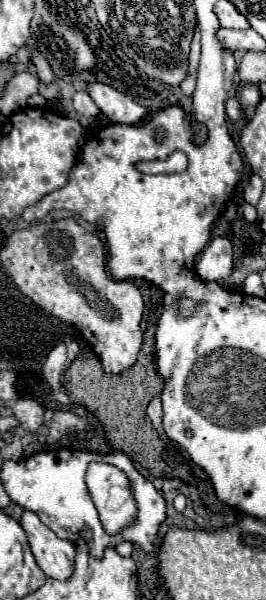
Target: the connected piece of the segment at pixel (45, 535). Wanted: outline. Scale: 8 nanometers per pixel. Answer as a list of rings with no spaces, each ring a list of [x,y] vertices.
[[[24,512],[20,524],[28,536],[30,550],[42,572],[56,580],[70,578],[74,570],[74,544],[58,538],[48,526],[40,522],[34,512]]]

